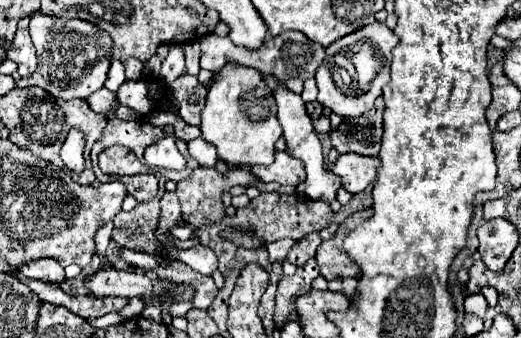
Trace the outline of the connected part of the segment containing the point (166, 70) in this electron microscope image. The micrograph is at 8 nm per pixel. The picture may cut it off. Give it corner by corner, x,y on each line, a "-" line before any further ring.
170,44
168,46
168,56
162,62
160,80
164,84
174,82
182,72
184,72
184,50
182,50
182,44

